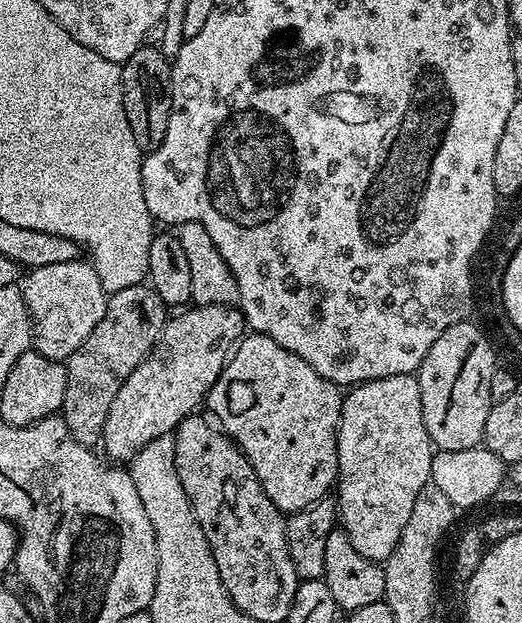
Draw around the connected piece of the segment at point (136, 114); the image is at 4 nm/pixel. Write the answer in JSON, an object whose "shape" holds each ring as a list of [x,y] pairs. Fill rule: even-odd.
{"shape":[[[143,45],[122,64],[121,88],[123,89],[123,109],[127,123],[134,134],[135,143],[143,153],[154,151],[162,144],[170,121],[172,64],[158,46]]]}

